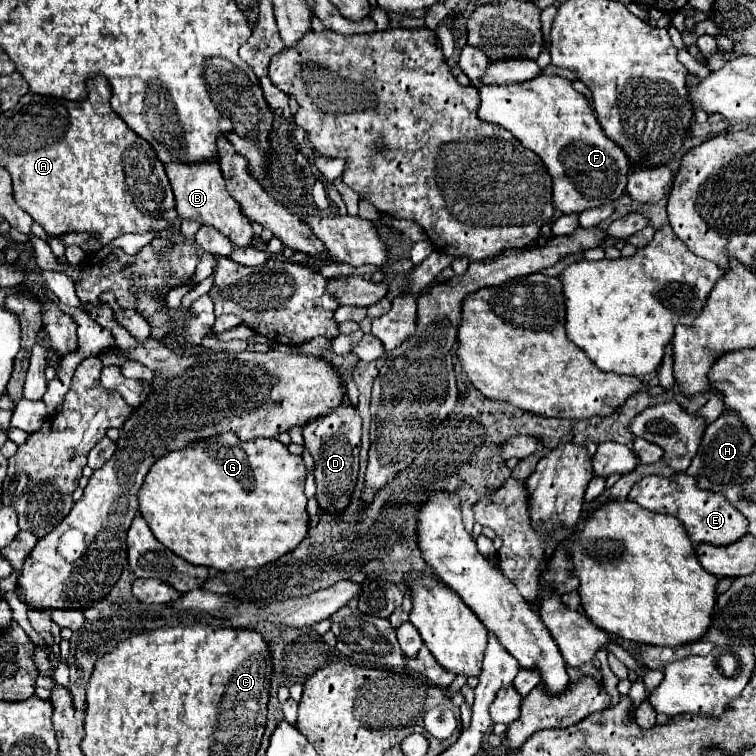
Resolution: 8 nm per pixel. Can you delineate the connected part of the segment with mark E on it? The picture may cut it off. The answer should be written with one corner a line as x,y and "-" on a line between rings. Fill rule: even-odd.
684,472
674,474
670,478
646,476
634,484
628,500
640,504
650,512
664,512
676,516
684,524
694,544
732,544
748,532
748,522
742,516
742,512
738,512
724,496
716,496
712,490
700,490
696,480

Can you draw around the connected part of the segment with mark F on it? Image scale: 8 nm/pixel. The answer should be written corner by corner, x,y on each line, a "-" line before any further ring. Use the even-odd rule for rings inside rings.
540,74
538,78
530,82
520,82
512,86
482,86
480,98
482,98
482,104
478,110
480,120
504,126
508,132
512,132
522,142
524,148
536,152
542,158
542,162
548,168
548,174
552,176
554,206
562,214
582,212
594,206
610,204
622,196
626,182
628,182
628,158
610,138
604,136
596,120
596,112
590,106
588,98
576,92
570,80

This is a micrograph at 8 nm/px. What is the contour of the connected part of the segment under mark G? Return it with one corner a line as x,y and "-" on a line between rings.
220,434
208,438
208,442
198,442
196,446
162,456
150,468
144,486
138,492
140,514
148,522
156,540
190,564
220,572
260,568
292,552
308,536
310,516
306,512
304,480
306,464
302,456
292,454
278,440
256,438
240,442
234,434

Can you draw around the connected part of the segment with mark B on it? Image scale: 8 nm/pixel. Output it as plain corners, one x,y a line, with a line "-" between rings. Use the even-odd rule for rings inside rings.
170,162
166,166
166,174
170,178
170,184
172,184
172,190
176,196
176,210
178,210
180,220
194,220
200,224
214,226
218,232
228,236
232,246
236,246
236,248
246,248
252,244
252,238
254,238
252,224
242,214
240,204
228,194
222,170
220,170
220,166
216,166
216,162
214,164
202,162
196,166

